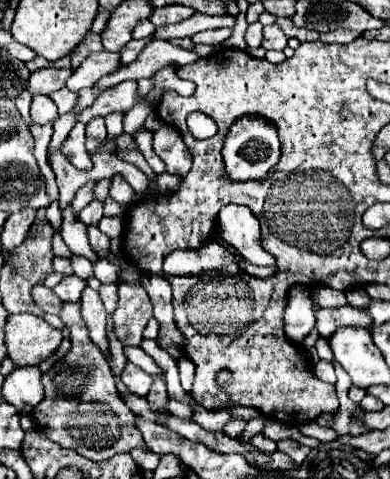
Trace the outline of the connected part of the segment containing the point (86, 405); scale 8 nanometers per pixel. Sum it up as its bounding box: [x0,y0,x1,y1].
[32,304,146,462]

